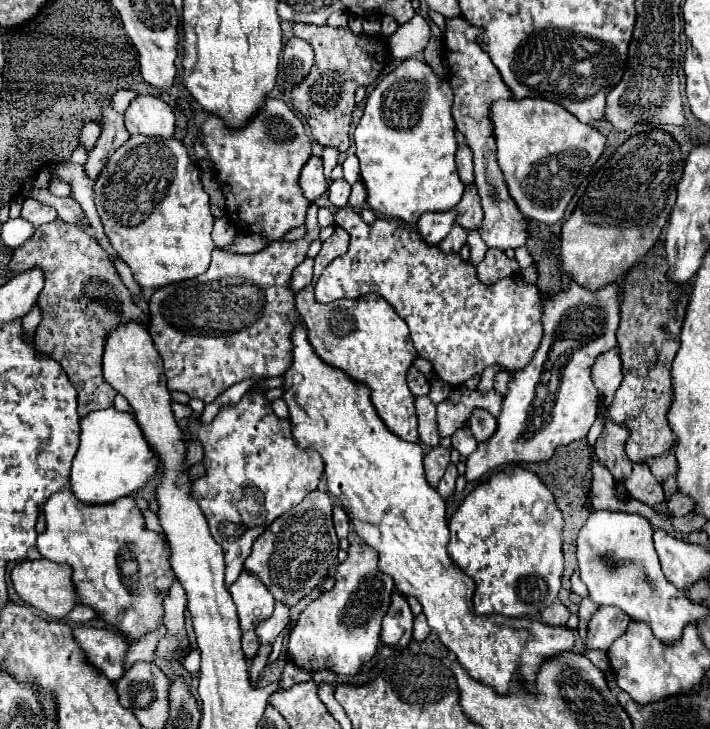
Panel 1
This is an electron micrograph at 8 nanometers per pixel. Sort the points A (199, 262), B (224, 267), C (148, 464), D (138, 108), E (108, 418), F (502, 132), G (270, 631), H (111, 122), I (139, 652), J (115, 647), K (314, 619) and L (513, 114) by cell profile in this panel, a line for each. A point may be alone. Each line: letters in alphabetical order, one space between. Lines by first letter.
A
B
C E
D
F L
G
H
I
J
K

